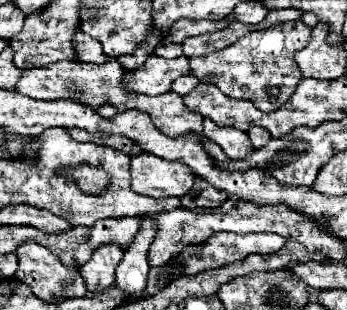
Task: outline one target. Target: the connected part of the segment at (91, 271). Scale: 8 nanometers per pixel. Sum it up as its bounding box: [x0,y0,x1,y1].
[80,244,122,292]

